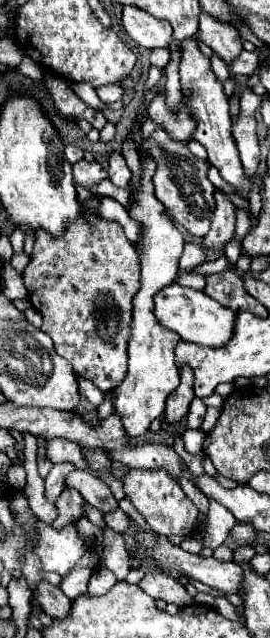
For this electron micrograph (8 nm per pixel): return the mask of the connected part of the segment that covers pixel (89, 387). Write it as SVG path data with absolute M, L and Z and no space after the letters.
M79 378L79 392L93 404L93 406L99 406L103 402L103 392L93 384L93 382L87 382L83 378Z

